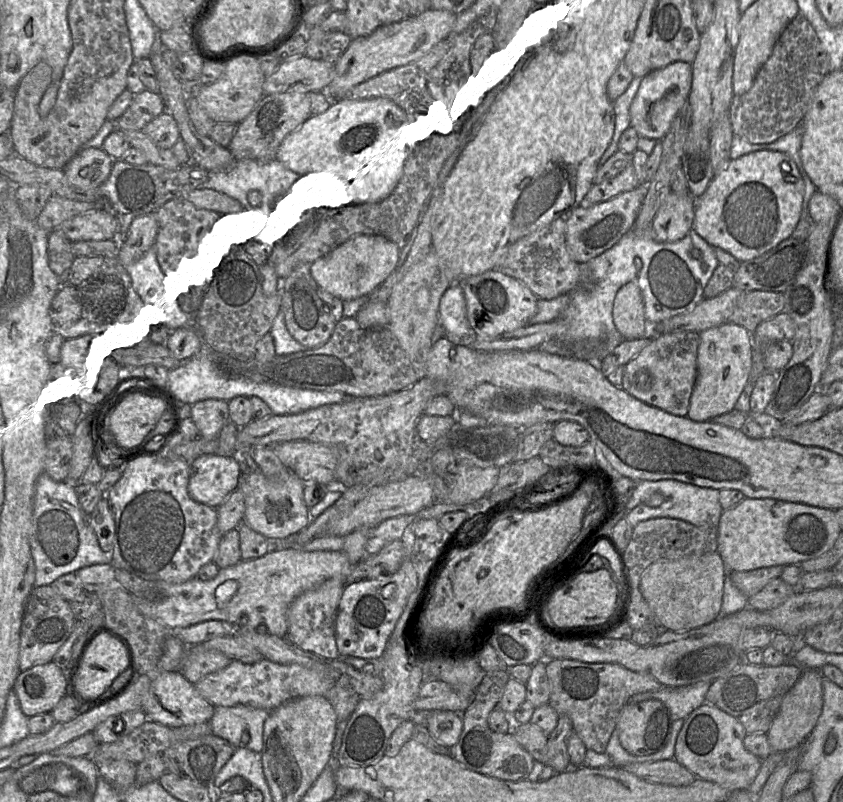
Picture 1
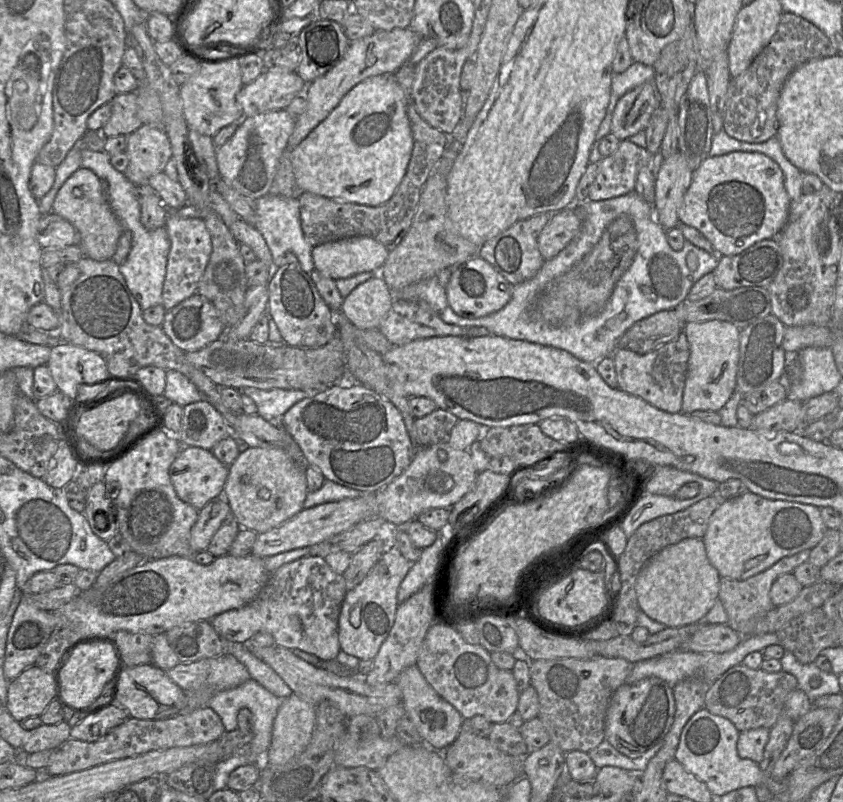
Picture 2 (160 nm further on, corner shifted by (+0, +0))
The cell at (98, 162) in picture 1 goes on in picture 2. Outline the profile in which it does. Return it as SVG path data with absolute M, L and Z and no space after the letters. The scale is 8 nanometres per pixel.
M80 167L64 182L56 194L52 212L66 219L77 230L84 257L96 261L112 259L124 229L111 209L103 182L92 170Z

